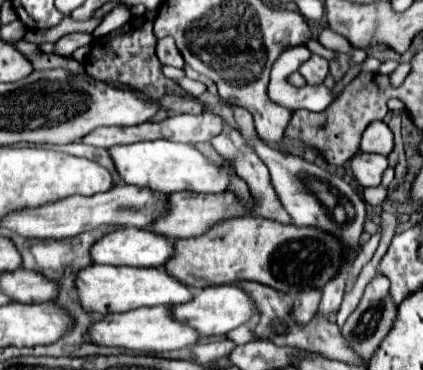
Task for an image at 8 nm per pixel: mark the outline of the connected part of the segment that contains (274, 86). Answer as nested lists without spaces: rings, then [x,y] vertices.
[[[287,49],[279,55],[279,59],[273,65],[271,81],[269,81],[269,97],[291,111],[297,111],[297,109],[325,111],[327,105],[331,105],[331,101],[335,99],[333,89],[327,87],[325,83],[303,85],[299,89],[291,87],[287,83],[287,75],[285,75],[285,61],[287,61]]]

